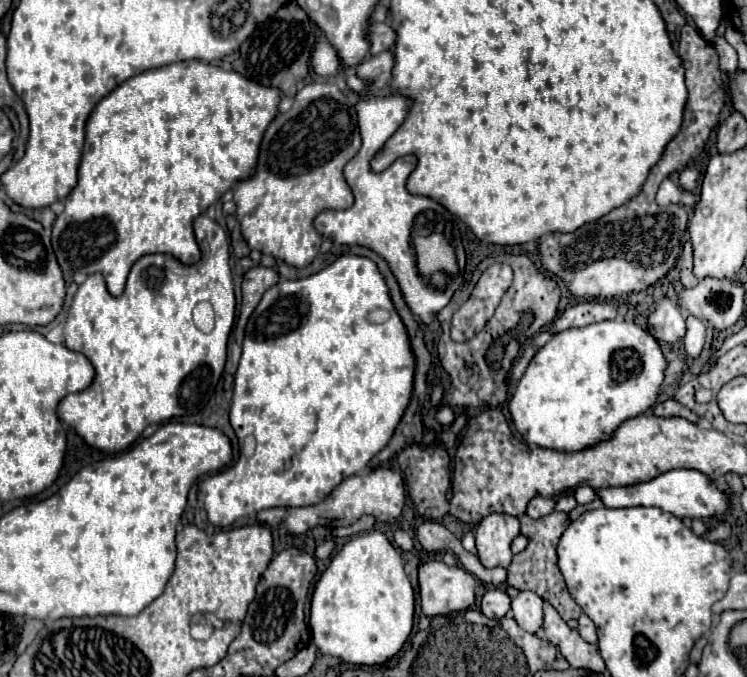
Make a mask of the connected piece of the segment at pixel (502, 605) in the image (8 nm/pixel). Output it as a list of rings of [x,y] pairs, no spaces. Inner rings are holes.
[[[492,588],[482,598],[482,614],[488,618],[504,618],[510,612],[510,598],[500,588]]]

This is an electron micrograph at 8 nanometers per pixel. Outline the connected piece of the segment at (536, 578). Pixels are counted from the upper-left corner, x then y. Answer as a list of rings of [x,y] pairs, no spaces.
[[[552,512],[548,516],[542,516],[538,520],[532,520],[530,516],[520,516],[520,534],[528,538],[528,546],[518,552],[512,560],[512,564],[506,568],[506,584],[508,586],[514,586],[518,590],[532,590],[536,592],[542,600],[550,602],[556,612],[562,616],[564,622],[568,620],[578,620],[580,614],[582,614],[582,608],[574,602],[574,598],[570,596],[566,584],[564,584],[564,578],[560,574],[560,568],[556,564],[558,556],[556,556],[556,546],[558,546],[558,540],[560,536],[564,534],[564,530],[570,526],[570,518],[566,512]]]

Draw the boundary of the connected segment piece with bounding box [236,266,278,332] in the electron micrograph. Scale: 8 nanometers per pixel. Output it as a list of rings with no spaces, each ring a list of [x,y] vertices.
[[[254,266],[246,272],[244,282],[242,282],[242,312],[236,324],[236,332],[242,332],[252,310],[256,308],[256,304],[260,302],[262,294],[274,286],[278,282],[278,274],[272,268],[262,268],[262,266]]]

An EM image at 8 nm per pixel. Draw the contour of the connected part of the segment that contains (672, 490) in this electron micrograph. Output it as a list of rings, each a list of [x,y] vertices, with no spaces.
[[[670,470],[668,474],[660,474],[654,480],[622,486],[622,488],[598,488],[596,494],[604,502],[606,508],[628,508],[628,506],[656,506],[664,512],[670,512],[678,518],[710,518],[722,516],[728,508],[728,498],[724,492],[716,488],[716,484],[698,470]]]

